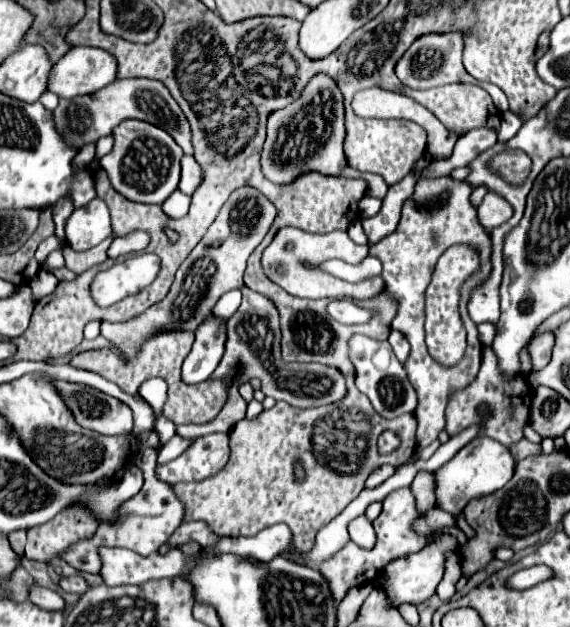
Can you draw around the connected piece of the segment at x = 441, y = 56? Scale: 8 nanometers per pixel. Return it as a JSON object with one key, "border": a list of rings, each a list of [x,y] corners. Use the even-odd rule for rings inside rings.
{"border":[[[444,33],[444,35],[424,35],[424,41],[420,41],[420,49],[408,49],[404,57],[396,65],[396,75],[400,81],[412,89],[432,89],[440,85],[450,83],[472,83],[482,89],[486,89],[494,101],[494,105],[504,113],[508,111],[508,99],[504,91],[492,83],[484,83],[474,79],[462,65],[462,51],[464,51],[464,35],[458,33]]]}

